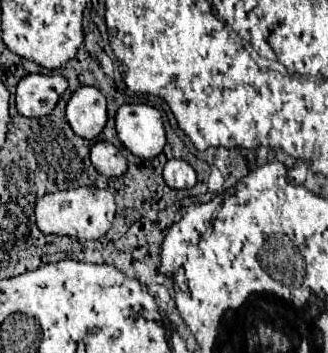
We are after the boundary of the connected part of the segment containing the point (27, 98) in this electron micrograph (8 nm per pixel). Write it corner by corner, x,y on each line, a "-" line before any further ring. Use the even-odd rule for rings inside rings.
31,73
17,85
17,111
23,117
45,117
49,115
61,95
67,89
67,79
61,75

